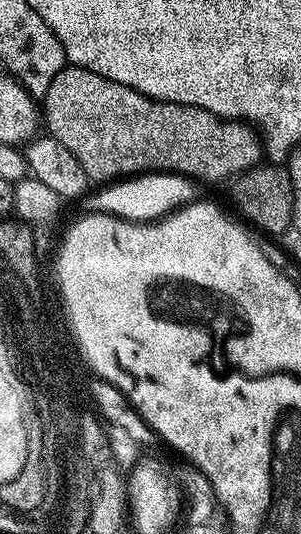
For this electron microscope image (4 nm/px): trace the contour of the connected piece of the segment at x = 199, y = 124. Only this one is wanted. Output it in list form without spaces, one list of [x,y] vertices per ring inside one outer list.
[[[67,64],[63,70],[56,72],[52,84],[48,84],[48,92],[45,98],[41,99],[40,110],[44,115],[44,126],[48,129],[49,137],[60,140],[76,160],[80,160],[84,172],[90,177],[91,183],[110,184],[115,180],[128,179],[131,176],[144,175],[151,172],[159,174],[178,174],[185,178],[193,180],[195,183],[201,182],[222,182],[233,179],[235,176],[251,170],[259,165],[264,158],[264,142],[260,137],[259,131],[253,125],[247,124],[241,120],[232,118],[221,118],[219,114],[213,114],[210,109],[204,106],[189,106],[188,104],[176,104],[175,102],[157,102],[154,98],[149,98],[146,94],[141,94],[139,90],[133,90],[131,86],[120,84],[116,80],[108,80],[96,72],[88,72],[88,68],[80,68]]]

